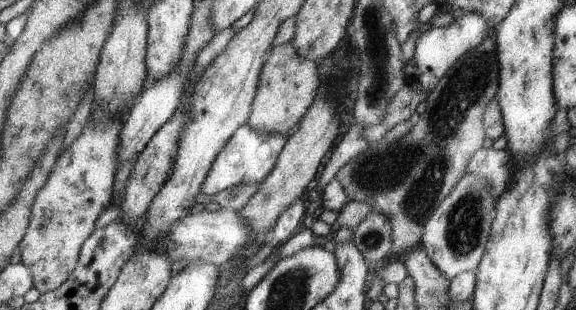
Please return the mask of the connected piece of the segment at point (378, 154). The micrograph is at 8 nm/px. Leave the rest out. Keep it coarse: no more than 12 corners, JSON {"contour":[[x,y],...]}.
{"contour":[[495,33],[429,93],[411,132],[343,165],[349,201],[392,222],[393,254],[485,149]]}

